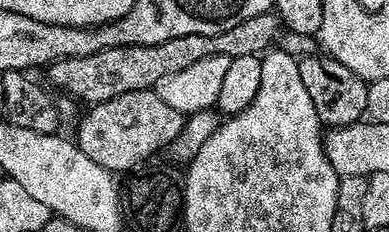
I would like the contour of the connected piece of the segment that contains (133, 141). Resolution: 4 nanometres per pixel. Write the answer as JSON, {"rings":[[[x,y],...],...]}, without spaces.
{"rings":[[[154,89],[128,91],[124,95],[116,95],[116,99],[90,105],[87,110],[82,118],[77,118],[78,149],[84,151],[84,155],[88,155],[92,163],[100,163],[100,167],[115,175],[129,174],[137,170],[137,165],[148,160],[153,153],[158,153],[161,149],[162,152],[169,150],[171,143],[186,126],[186,117],[176,111],[176,107],[168,107],[168,103],[164,103],[164,99],[160,99]]]}

